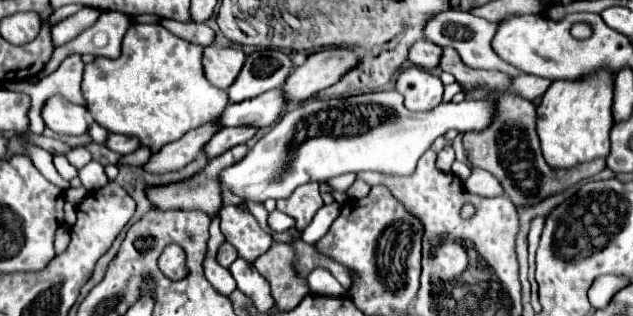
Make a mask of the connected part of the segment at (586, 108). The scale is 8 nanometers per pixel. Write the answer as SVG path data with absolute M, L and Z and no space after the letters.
M598 69L576 81L554 81L538 105L538 137L550 167L574 167L610 153L608 133L614 125L610 103L614 99L614 73Z

